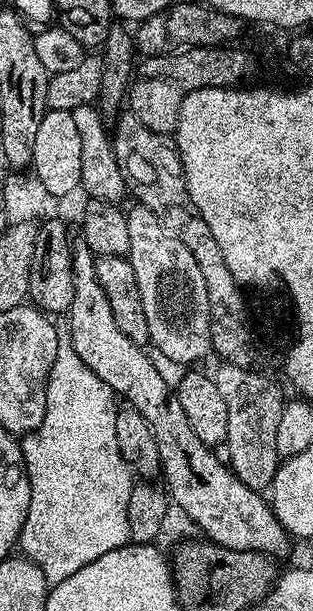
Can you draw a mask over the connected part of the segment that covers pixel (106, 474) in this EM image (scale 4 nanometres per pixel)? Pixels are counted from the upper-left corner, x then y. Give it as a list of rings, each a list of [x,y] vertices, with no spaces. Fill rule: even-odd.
[[[60,337],[57,360],[53,360],[53,368],[47,381],[47,403],[43,423],[38,430],[26,435],[21,442],[31,496],[29,512],[17,546],[26,557],[37,564],[37,568],[41,568],[48,587],[61,584],[61,580],[73,576],[73,572],[85,568],[85,564],[93,564],[93,560],[105,556],[105,552],[113,552],[128,545],[131,537],[129,496],[133,492],[137,478],[132,465],[118,450],[115,432],[118,409],[117,396],[81,360],[81,356],[71,346],[70,337]]]

